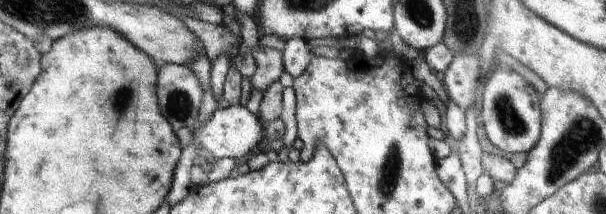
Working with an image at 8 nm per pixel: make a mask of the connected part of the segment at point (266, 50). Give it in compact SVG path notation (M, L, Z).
M258 47L251 50L256 61L256 72L251 83L254 88L264 92L270 84L276 82L285 71L283 54L273 47Z

